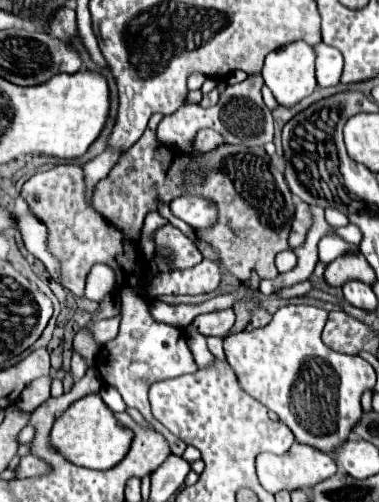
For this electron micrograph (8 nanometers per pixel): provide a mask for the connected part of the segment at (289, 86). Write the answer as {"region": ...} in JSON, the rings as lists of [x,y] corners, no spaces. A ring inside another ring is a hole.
{"region":[[[294,41],[282,49],[276,49],[266,55],[264,69],[262,69],[264,83],[274,93],[276,101],[284,107],[292,107],[304,97],[308,97],[316,89],[316,77],[314,77],[314,49],[306,41]]]}

